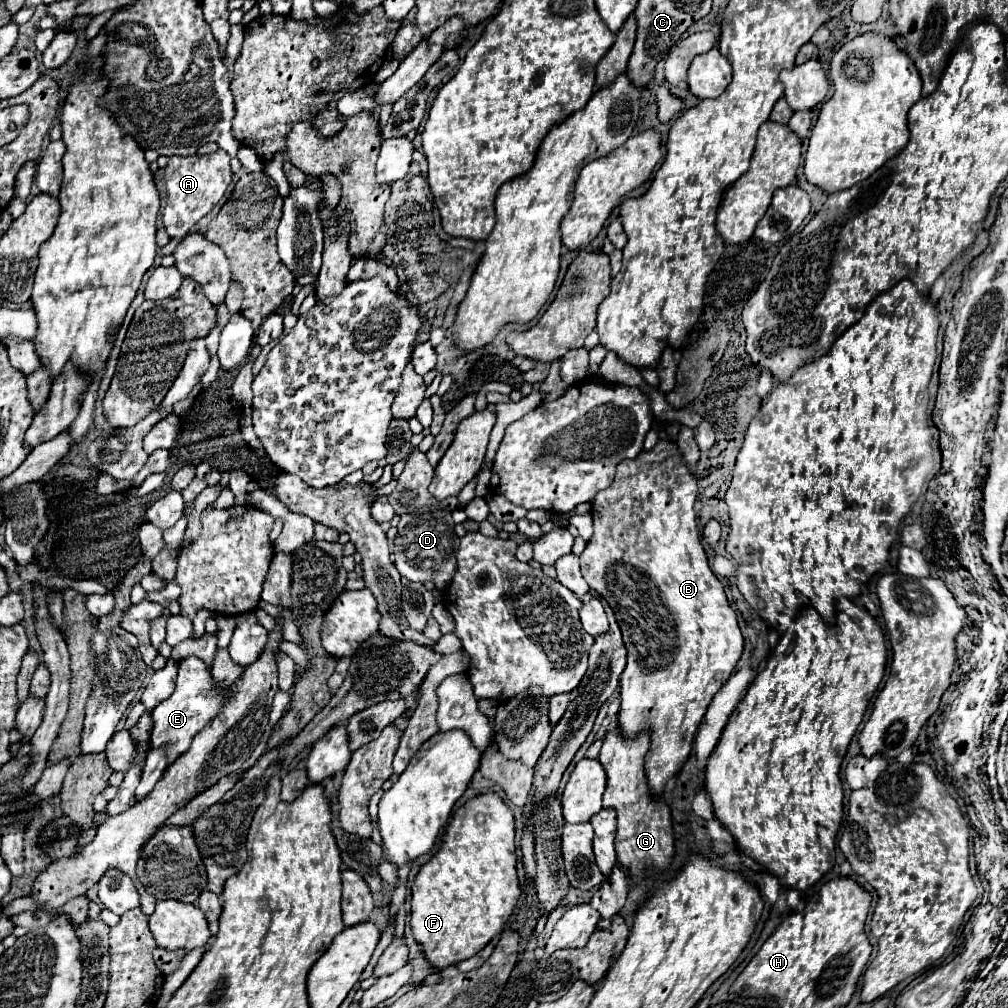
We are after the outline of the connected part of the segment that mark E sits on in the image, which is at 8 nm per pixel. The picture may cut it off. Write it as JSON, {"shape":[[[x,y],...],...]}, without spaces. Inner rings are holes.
{"shape":[[[193,656],[181,660],[173,694],[151,710],[151,718],[153,718],[153,730],[151,730],[151,740],[149,740],[151,748],[167,744],[167,758],[169,762],[173,762],[179,754],[183,754],[189,748],[193,736],[217,714],[217,710],[221,708],[223,696],[225,692],[215,688],[211,680],[211,672],[201,660]]]}

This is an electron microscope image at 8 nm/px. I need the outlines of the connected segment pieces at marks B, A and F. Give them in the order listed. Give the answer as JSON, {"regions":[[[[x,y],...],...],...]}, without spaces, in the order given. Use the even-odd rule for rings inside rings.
{"regions":[[[[659,440],[653,450],[643,450],[637,458],[619,462],[611,486],[597,492],[591,504],[595,532],[579,556],[585,582],[593,594],[607,600],[615,610],[617,624],[623,632],[627,668],[619,682],[619,726],[629,740],[643,730],[651,730],[653,738],[645,758],[645,770],[655,794],[663,792],[667,780],[675,776],[687,760],[707,706],[727,682],[743,652],[743,634],[737,616],[725,598],[723,584],[711,572],[699,540],[695,500],[697,480],[685,464],[679,446],[669,440]]],[[[217,150],[213,154],[191,154],[191,156],[171,156],[167,166],[163,168],[165,172],[165,188],[167,188],[167,204],[163,208],[163,224],[165,230],[171,238],[185,238],[189,230],[203,218],[207,216],[217,202],[223,198],[233,172],[229,168],[231,156],[225,150]]],[[[491,792],[467,800],[453,814],[453,820],[449,822],[441,840],[441,848],[419,870],[411,892],[411,930],[415,940],[423,946],[423,954],[429,964],[433,964],[435,968],[445,968],[477,954],[491,938],[495,938],[503,930],[521,894],[517,880],[515,822],[511,808]]]]}

